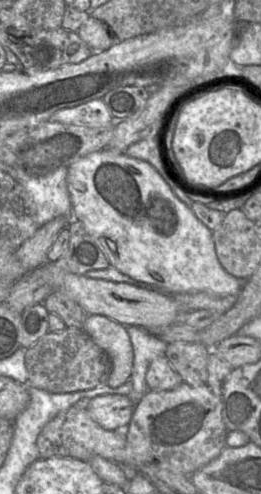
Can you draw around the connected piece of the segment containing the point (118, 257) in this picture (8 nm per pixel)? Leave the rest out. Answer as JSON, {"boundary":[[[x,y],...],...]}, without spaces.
{"boundary":[[[103,149],[84,156],[67,167],[71,219],[83,223],[112,267],[134,280],[171,292],[206,292],[215,296],[238,296],[245,280],[229,273],[219,263],[212,231],[199,221],[148,162],[126,153]]]}

